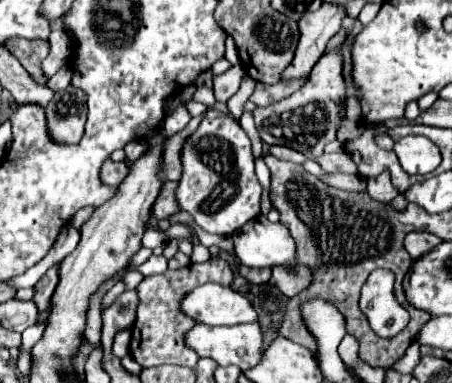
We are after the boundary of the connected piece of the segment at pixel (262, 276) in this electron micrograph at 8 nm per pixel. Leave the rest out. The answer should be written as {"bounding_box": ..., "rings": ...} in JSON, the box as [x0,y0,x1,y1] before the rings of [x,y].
{"bounding_box":[238,265,268,283],"rings":[[[240,265],[238,271],[250,283],[266,283],[266,279],[268,279],[268,269],[252,269],[252,267]]]}

